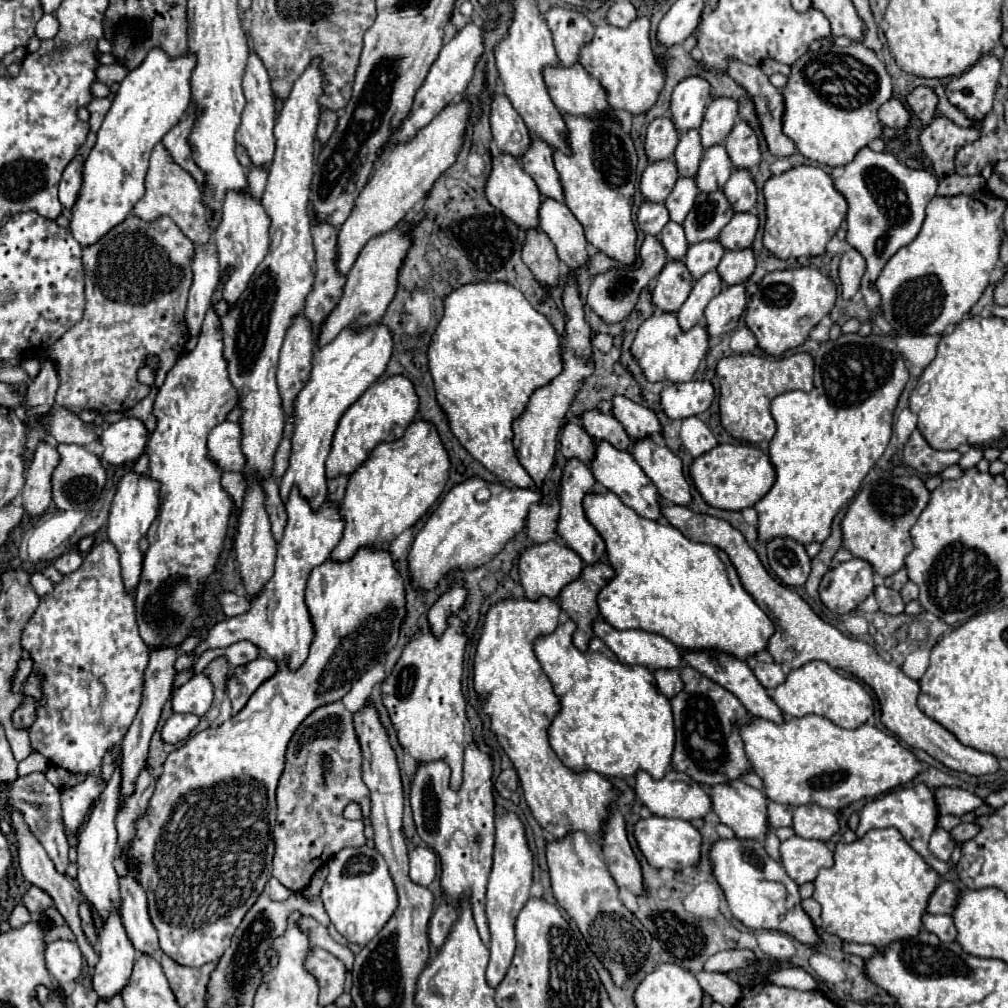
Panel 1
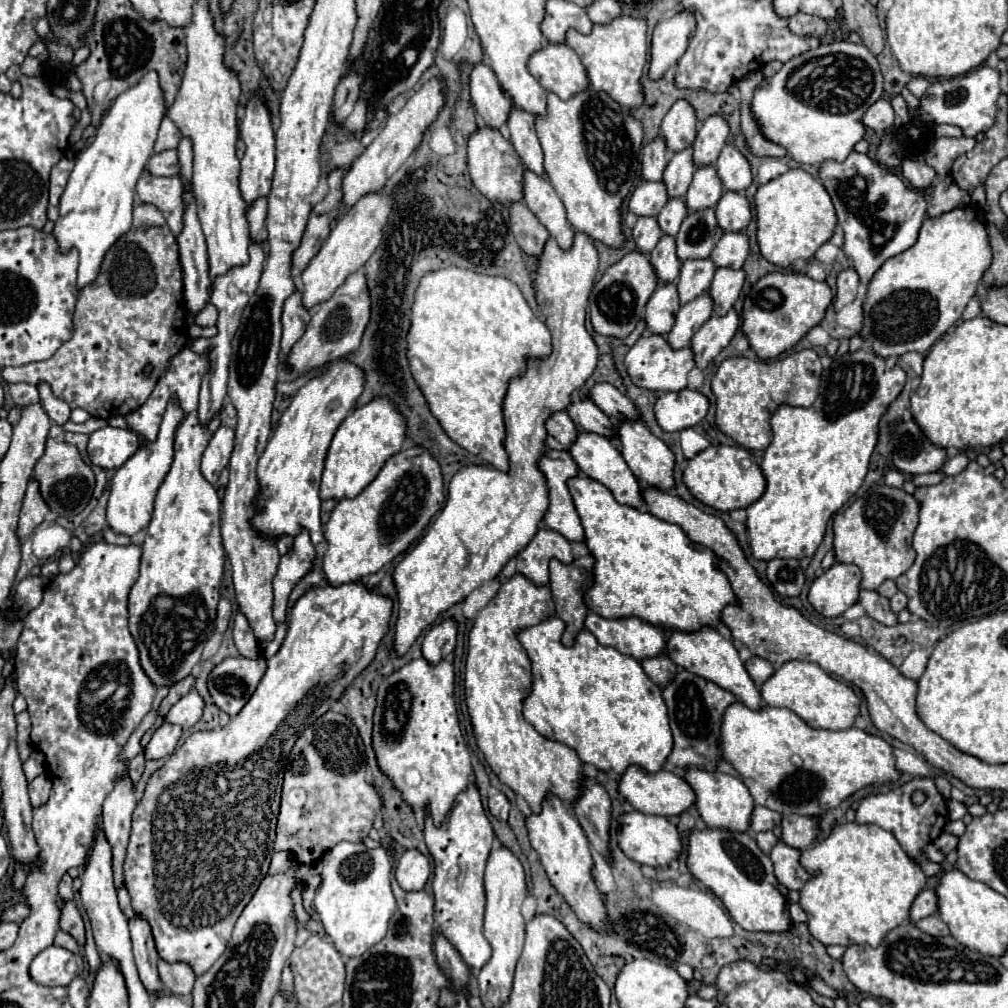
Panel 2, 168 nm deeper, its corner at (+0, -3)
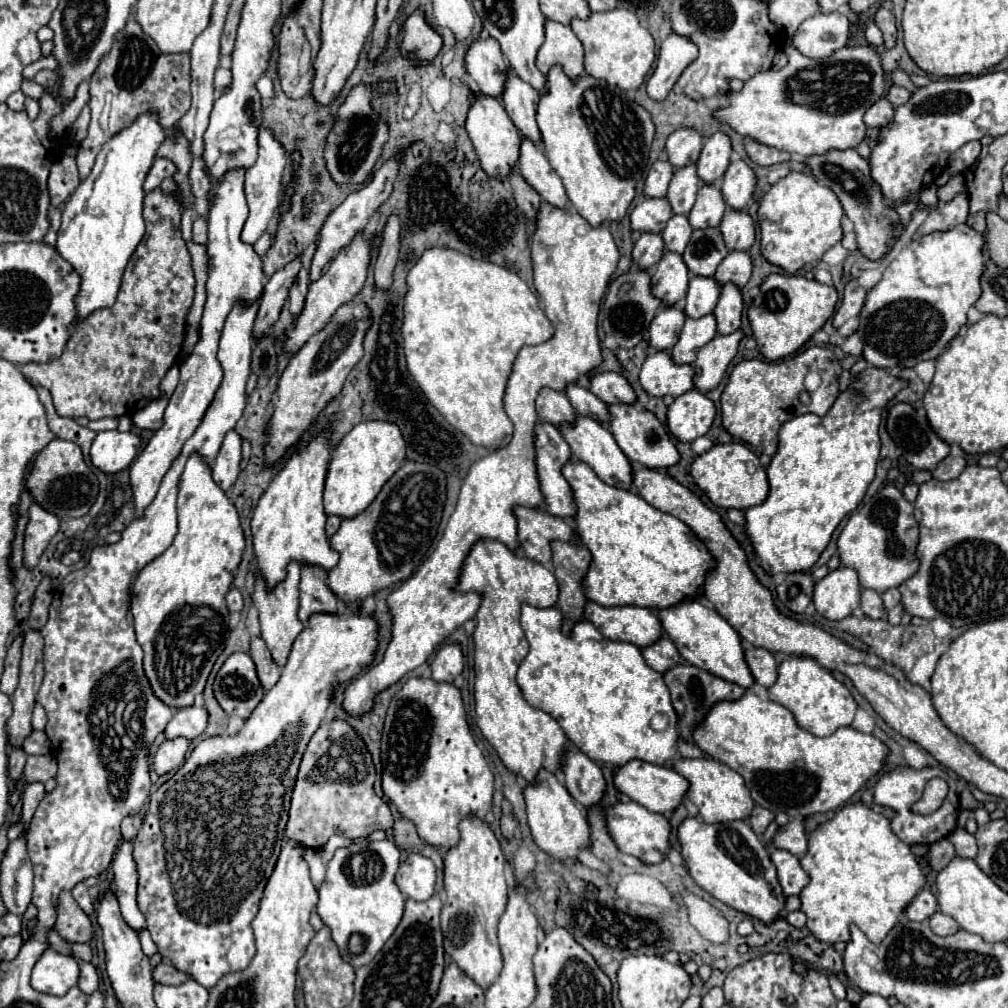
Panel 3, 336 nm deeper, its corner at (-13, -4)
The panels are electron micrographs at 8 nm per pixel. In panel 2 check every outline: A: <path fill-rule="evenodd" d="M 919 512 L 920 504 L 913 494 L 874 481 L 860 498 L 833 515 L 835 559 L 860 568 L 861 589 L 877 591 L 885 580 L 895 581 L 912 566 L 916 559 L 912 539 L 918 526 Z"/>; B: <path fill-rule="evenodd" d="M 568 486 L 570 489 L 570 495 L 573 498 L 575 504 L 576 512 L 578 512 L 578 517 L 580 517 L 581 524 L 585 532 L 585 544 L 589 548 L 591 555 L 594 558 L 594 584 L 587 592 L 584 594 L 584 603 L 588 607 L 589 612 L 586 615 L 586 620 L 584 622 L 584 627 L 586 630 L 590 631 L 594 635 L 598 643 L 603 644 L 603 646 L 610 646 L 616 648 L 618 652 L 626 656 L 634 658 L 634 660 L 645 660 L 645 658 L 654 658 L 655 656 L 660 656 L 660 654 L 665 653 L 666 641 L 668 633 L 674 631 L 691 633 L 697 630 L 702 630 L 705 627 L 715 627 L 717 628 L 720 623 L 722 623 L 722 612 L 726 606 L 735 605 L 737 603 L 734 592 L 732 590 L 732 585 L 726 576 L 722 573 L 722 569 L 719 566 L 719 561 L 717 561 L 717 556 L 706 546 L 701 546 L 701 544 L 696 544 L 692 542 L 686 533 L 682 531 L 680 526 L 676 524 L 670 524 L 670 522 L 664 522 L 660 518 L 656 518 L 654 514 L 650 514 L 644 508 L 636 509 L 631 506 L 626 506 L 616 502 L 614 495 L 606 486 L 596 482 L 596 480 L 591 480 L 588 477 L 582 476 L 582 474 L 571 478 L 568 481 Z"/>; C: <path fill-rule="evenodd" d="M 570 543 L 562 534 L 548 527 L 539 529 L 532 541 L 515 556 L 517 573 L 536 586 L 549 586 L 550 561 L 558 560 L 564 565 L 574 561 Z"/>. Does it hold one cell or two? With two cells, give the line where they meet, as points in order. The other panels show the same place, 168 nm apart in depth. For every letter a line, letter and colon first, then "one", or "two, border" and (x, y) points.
A: one
B: two, border (589, 611), (591, 610), (609, 619), (630, 616), (638, 617), (668, 632)
C: one

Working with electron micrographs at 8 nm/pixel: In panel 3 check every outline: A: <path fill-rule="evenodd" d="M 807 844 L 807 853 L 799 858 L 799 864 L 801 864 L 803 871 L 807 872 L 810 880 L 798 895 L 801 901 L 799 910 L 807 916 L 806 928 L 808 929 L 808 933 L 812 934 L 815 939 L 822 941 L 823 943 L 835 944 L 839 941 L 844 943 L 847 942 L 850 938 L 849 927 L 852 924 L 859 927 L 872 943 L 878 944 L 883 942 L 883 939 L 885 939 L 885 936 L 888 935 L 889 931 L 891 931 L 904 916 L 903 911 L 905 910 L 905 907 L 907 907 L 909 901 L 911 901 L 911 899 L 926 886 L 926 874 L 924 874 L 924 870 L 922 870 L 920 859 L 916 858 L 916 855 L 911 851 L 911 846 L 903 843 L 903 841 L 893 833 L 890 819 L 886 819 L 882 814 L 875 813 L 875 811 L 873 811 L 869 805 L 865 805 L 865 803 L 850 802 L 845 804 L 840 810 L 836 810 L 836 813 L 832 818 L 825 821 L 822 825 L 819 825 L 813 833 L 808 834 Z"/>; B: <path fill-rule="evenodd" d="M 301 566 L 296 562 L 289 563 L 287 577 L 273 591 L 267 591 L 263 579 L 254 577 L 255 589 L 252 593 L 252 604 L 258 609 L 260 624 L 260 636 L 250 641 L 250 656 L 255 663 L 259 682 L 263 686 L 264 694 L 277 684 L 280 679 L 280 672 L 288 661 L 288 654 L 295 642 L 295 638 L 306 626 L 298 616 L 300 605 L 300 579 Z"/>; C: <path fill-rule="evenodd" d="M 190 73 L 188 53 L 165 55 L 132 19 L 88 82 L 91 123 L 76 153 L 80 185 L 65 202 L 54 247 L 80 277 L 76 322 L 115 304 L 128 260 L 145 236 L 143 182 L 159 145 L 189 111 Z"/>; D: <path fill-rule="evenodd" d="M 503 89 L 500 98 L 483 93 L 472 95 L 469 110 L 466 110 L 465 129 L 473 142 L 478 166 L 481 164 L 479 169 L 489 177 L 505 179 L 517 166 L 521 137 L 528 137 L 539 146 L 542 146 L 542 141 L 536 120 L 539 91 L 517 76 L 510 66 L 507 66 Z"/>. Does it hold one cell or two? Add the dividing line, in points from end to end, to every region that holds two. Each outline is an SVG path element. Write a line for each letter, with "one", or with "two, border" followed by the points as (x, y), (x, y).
A: one
B: two, border (260, 635), (268, 648), (270, 656), (281, 670)
C: two, border (169, 131), (158, 123), (152, 112), (144, 112), (101, 147), (89, 174), (80, 182)
D: two, border (500, 98), (502, 107), (522, 135)

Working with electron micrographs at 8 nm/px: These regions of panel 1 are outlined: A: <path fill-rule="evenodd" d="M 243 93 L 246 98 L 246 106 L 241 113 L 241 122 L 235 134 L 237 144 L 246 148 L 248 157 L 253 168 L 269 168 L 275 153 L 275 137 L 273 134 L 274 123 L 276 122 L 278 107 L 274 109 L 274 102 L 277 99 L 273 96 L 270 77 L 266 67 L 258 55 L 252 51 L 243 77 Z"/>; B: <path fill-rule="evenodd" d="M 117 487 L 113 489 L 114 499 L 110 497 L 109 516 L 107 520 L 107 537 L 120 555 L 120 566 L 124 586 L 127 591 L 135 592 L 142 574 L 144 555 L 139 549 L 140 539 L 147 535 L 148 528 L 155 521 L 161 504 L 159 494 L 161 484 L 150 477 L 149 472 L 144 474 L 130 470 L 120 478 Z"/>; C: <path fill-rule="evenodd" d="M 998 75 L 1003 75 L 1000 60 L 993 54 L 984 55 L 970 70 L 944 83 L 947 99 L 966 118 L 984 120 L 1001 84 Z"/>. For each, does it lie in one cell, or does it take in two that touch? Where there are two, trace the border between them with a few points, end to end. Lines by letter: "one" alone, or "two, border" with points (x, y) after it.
A: one
B: one
C: one

